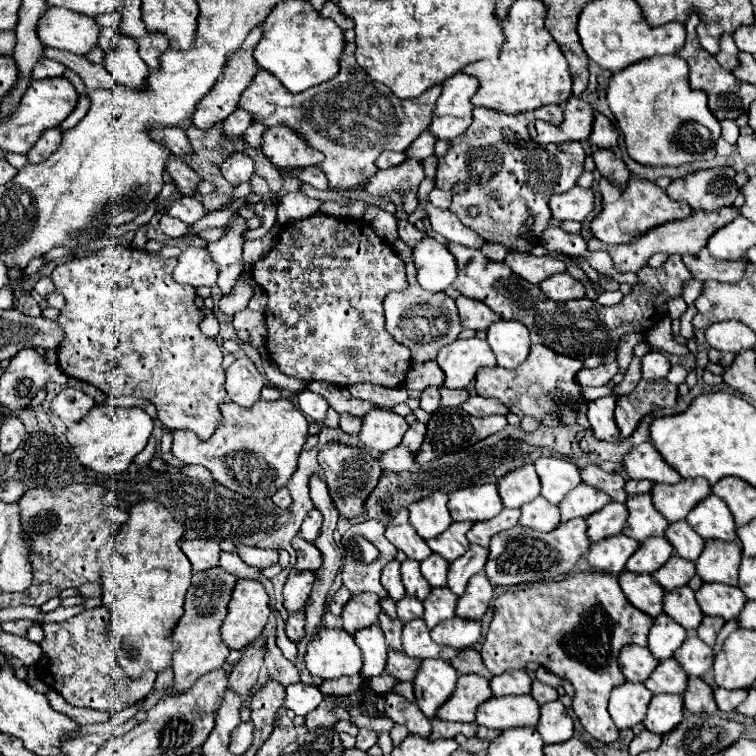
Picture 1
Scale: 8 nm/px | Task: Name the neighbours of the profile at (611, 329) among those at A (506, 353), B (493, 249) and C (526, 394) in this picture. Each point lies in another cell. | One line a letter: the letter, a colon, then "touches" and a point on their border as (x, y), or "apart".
A: touches (523, 325)
B: touches (490, 259)
C: touches (559, 353)

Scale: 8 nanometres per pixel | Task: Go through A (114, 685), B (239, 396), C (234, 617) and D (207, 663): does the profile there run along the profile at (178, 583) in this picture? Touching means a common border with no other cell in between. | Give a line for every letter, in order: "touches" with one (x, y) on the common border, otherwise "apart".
A: touches (114, 653)
B: apart
C: apart
D: touches (177, 622)

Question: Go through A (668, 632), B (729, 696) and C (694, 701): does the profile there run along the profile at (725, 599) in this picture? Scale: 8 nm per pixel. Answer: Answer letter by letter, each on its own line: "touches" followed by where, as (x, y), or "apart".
A: apart
B: apart
C: apart

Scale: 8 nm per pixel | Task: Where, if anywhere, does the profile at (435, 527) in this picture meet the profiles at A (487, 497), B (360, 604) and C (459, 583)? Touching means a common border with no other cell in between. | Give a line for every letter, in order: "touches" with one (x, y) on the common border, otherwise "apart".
A: touches (448, 507)
B: apart
C: apart

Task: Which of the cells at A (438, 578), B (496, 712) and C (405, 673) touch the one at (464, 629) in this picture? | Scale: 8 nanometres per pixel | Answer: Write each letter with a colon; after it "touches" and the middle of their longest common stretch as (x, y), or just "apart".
A: apart
B: apart
C: apart

